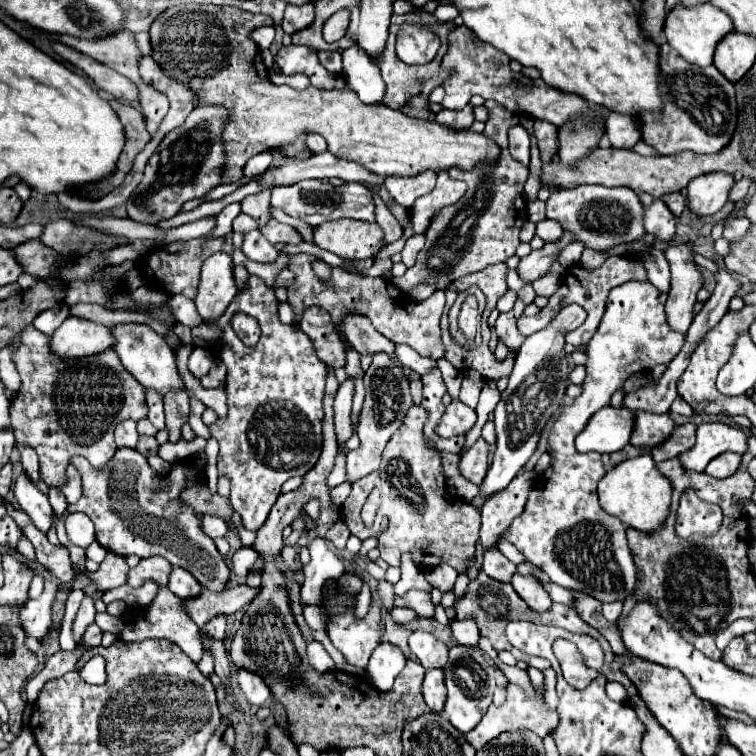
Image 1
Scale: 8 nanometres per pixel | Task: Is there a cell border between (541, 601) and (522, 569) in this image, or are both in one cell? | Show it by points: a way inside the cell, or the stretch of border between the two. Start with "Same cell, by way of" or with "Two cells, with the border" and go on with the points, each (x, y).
Two cells, with the border (516, 572), (524, 577), (534, 575), (544, 584)

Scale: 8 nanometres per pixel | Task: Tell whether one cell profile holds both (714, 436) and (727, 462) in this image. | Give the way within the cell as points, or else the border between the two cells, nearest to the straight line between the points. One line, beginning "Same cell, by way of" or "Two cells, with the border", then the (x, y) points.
Two cells, with the border (704, 472), (709, 461), (718, 457), (721, 453), (733, 452), (739, 453), (742, 456)

